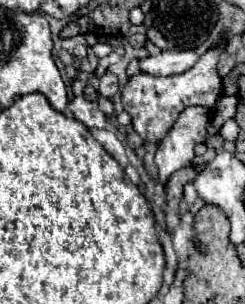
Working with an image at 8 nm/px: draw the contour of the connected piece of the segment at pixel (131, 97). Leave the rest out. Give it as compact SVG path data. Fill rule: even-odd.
M222 33L220 39L222 39L222 43L208 49L192 69L188 69L180 75L154 77L148 73L138 73L138 75L130 77L130 81L122 87L124 111L132 117L132 125L144 141L158 143L160 139L164 139L164 135L168 133L168 129L172 127L172 123L176 121L180 111L184 111L186 107L190 107L190 105L212 107L216 103L216 99L222 93L222 79L216 71L216 63L218 63L218 57L226 49L226 43L224 43L226 33Z

